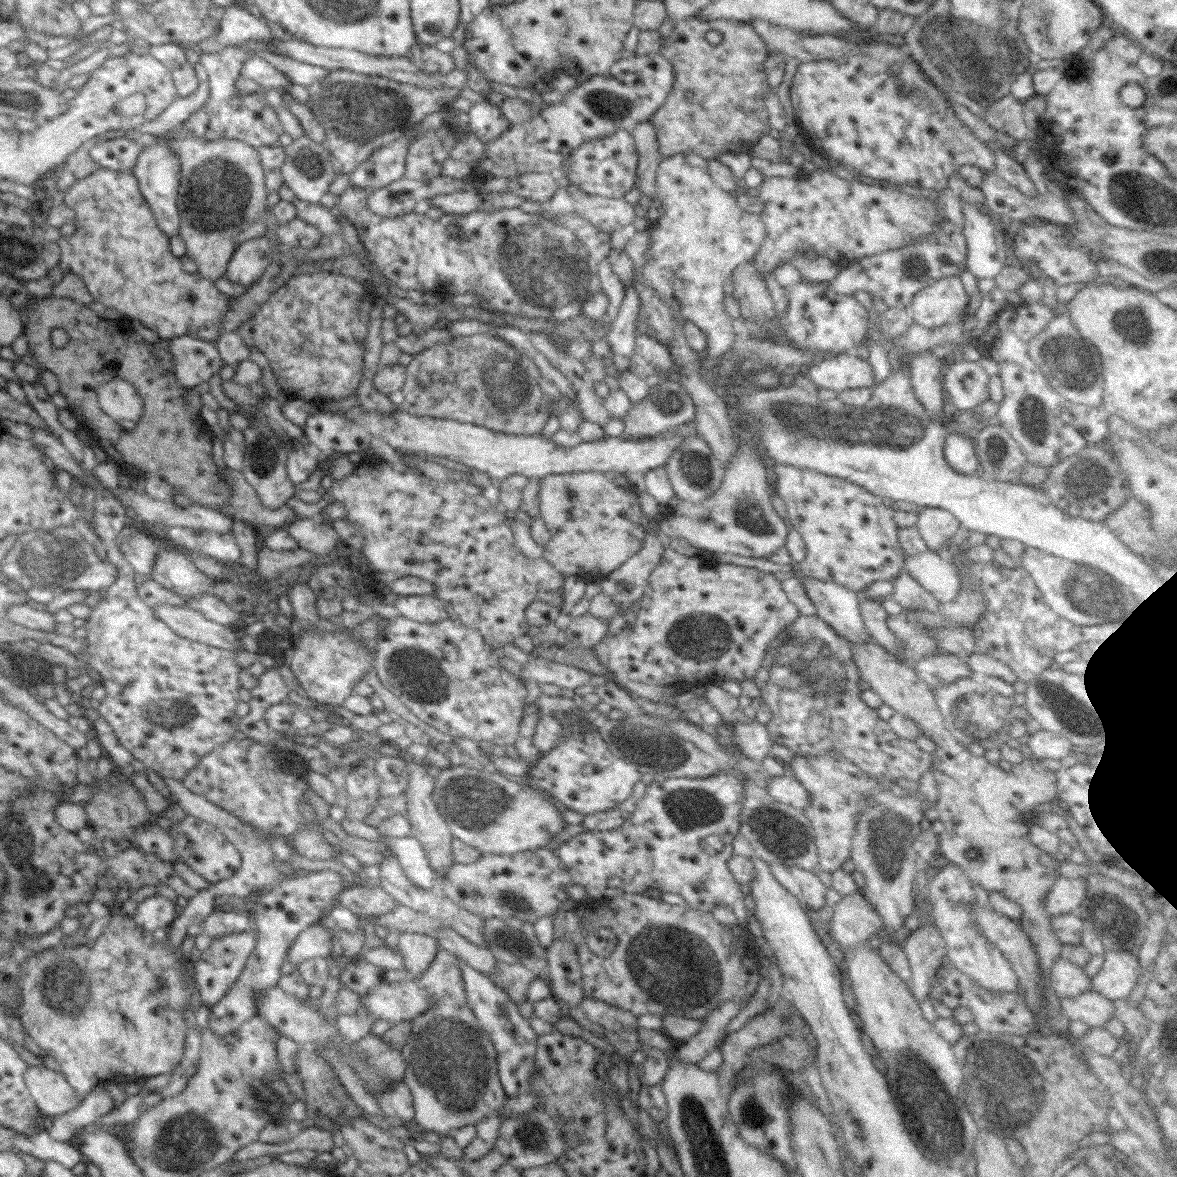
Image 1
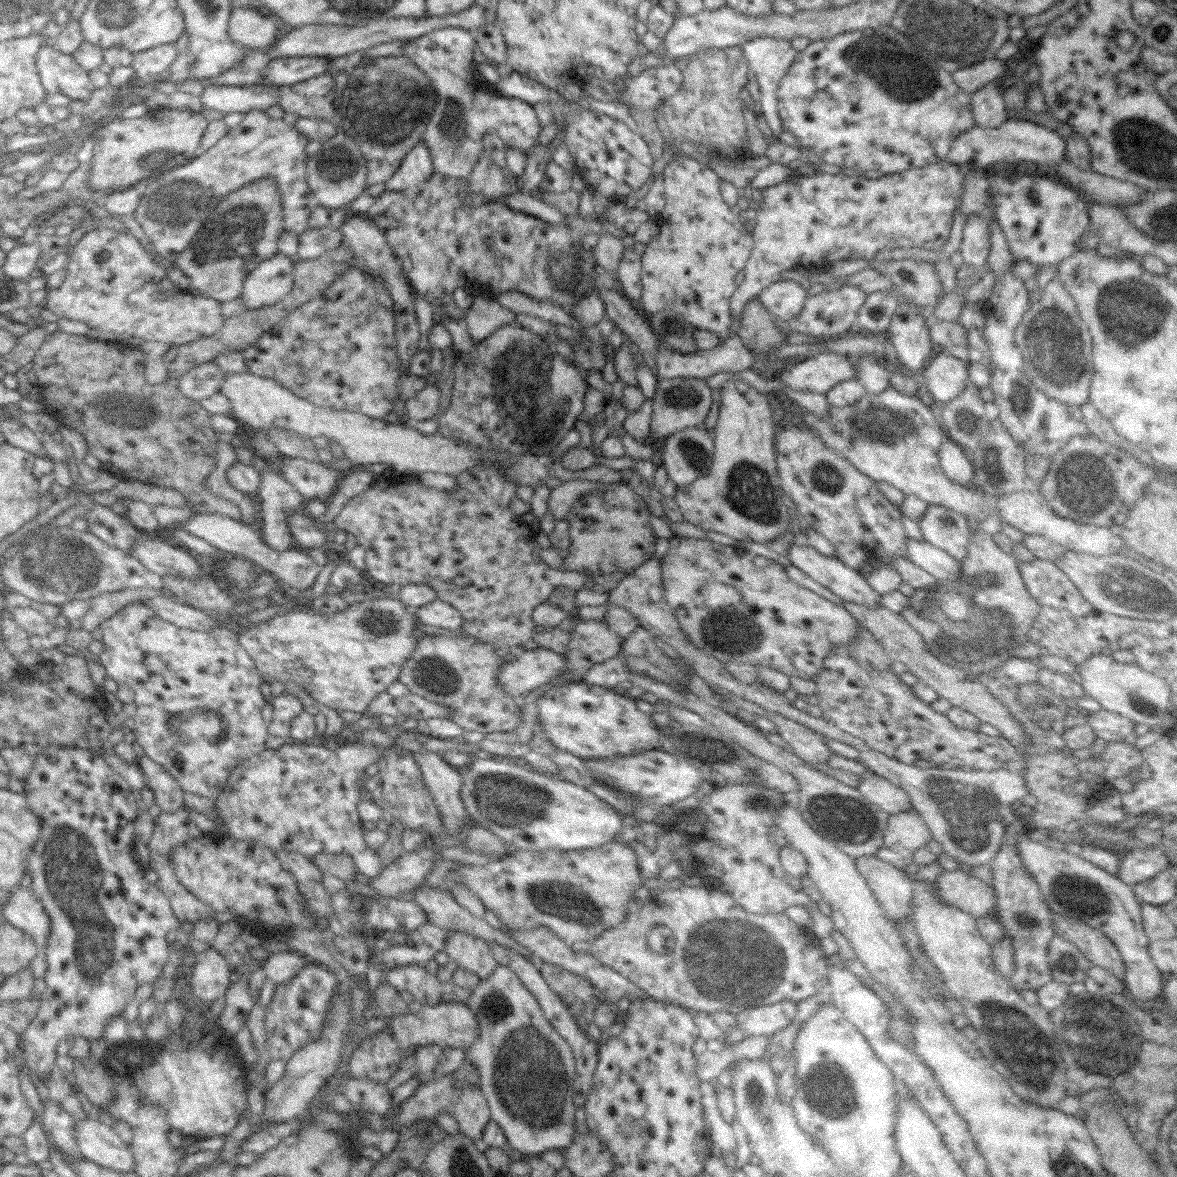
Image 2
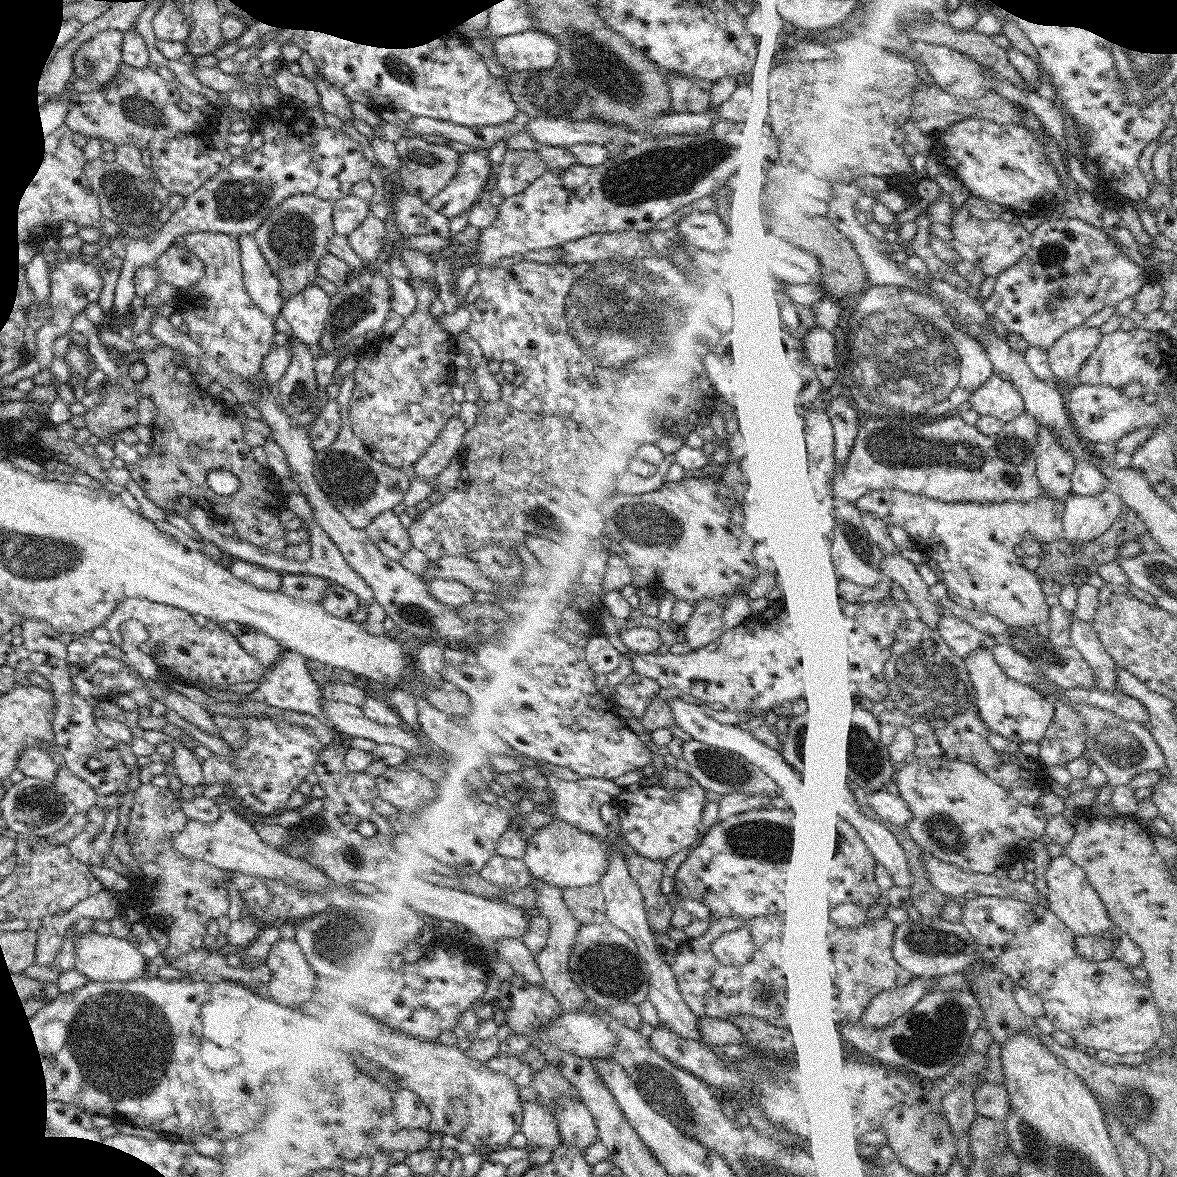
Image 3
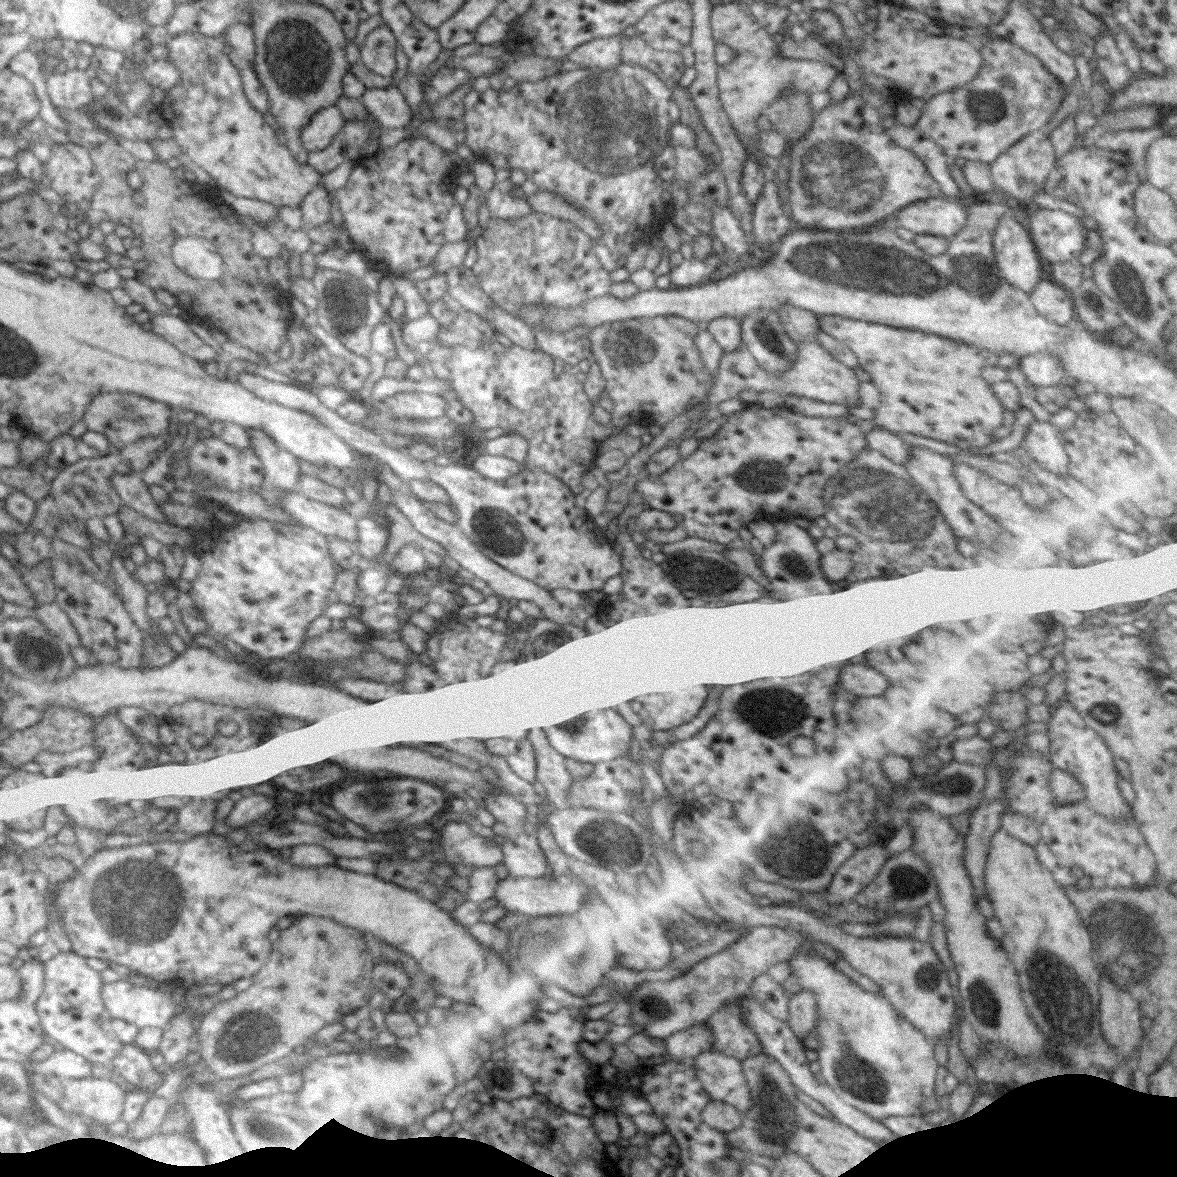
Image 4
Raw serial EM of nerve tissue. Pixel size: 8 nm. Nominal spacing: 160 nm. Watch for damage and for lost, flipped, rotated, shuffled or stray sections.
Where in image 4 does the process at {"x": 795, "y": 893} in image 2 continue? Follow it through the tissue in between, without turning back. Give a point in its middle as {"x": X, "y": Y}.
{"x": 743, "y": 752}

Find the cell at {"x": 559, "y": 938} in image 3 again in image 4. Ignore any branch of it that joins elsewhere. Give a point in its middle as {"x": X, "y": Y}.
{"x": 551, "y": 772}

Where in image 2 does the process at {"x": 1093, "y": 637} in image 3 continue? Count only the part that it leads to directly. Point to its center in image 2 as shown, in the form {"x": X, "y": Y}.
{"x": 926, "y": 556}

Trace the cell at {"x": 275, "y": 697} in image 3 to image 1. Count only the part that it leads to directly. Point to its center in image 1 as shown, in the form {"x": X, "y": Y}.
{"x": 173, "y": 570}

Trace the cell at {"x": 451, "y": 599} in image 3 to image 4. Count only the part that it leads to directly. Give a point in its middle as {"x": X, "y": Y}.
{"x": 409, "y": 404}

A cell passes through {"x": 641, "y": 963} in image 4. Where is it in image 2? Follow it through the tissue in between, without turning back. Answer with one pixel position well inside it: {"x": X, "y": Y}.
{"x": 586, "y": 1053}

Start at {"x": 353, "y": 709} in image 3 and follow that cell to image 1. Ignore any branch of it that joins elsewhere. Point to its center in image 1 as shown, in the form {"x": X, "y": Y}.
{"x": 188, "y": 623}

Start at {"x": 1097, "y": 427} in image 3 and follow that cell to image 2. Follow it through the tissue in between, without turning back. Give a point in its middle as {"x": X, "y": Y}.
{"x": 946, "y": 378}

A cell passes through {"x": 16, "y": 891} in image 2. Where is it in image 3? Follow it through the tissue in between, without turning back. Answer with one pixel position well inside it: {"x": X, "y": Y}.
{"x": 101, "y": 958}

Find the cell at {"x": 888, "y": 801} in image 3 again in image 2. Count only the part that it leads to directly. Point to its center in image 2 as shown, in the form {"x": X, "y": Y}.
{"x": 881, "y": 792}

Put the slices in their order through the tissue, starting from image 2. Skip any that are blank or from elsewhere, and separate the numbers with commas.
2, 1, 4, 3

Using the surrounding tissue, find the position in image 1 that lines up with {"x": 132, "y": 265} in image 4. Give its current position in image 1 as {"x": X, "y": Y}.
{"x": 58, "y": 412}

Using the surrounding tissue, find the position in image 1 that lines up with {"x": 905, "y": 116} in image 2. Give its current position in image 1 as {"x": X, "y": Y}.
{"x": 908, "y": 131}

